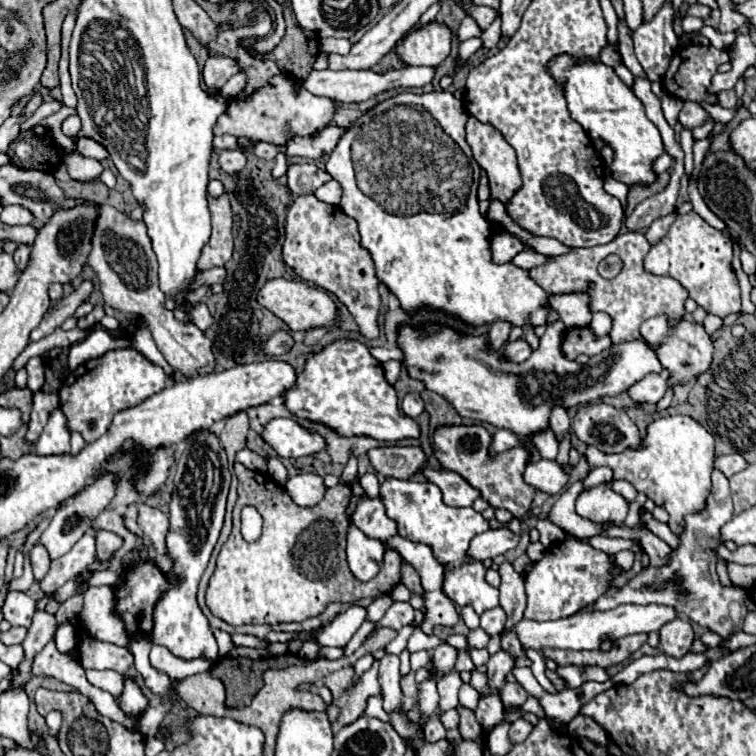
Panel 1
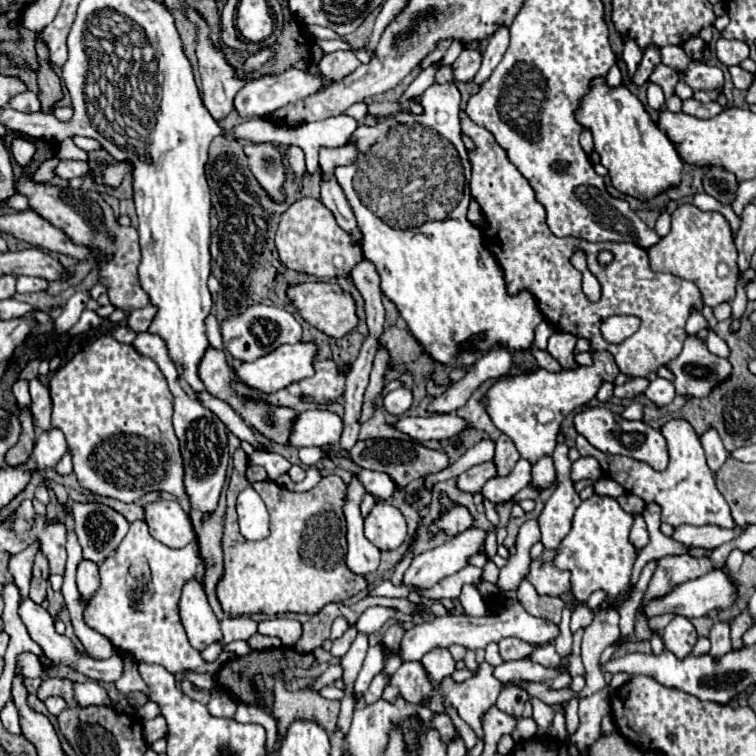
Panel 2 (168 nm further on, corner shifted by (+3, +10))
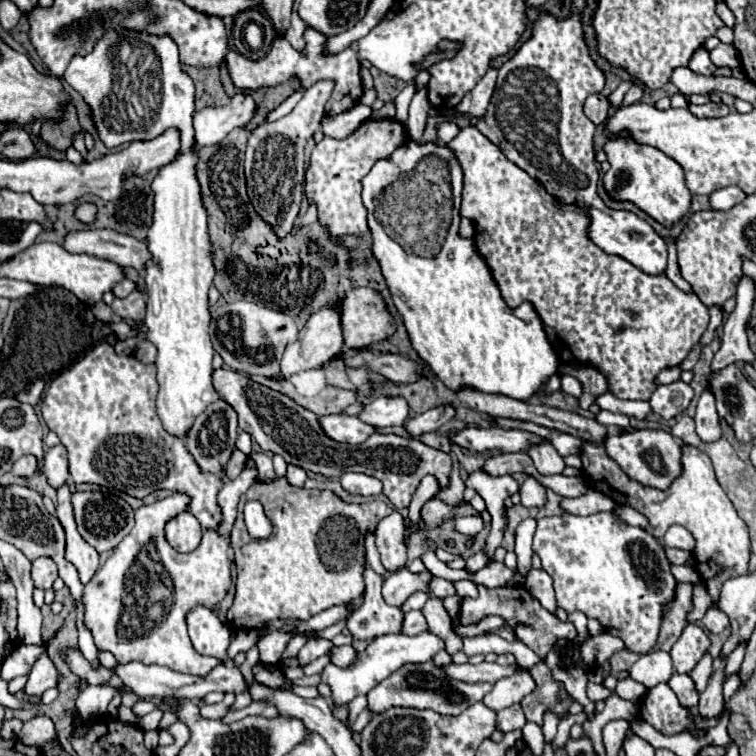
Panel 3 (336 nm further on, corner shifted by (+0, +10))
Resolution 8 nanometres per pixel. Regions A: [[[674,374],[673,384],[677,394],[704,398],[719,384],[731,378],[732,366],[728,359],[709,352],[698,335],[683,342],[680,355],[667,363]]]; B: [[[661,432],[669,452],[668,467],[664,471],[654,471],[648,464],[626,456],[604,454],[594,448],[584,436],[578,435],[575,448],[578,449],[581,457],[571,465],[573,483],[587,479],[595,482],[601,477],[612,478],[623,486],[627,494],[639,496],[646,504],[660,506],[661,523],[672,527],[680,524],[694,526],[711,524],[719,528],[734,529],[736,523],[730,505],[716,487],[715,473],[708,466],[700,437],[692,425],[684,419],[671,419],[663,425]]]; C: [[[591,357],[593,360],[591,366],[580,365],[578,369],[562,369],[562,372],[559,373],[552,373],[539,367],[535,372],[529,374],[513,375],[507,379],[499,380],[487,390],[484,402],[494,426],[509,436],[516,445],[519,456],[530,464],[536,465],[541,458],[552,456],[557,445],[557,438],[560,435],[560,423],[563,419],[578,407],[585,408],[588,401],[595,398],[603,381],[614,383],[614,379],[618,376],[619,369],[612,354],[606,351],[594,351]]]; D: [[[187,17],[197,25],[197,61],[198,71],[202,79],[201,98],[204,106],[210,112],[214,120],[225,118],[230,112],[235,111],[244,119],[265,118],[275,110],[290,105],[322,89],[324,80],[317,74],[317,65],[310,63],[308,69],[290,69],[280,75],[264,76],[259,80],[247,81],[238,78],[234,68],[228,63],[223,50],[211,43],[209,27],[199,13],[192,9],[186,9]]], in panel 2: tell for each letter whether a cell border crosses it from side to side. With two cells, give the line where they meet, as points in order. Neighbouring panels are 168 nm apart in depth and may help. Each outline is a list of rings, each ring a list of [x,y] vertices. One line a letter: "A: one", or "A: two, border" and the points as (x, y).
A: one
B: two, border (581, 457), (588, 455), (593, 457), (599, 464), (603, 476)
C: one
D: two, border (247, 81), (233, 98), (234, 110)

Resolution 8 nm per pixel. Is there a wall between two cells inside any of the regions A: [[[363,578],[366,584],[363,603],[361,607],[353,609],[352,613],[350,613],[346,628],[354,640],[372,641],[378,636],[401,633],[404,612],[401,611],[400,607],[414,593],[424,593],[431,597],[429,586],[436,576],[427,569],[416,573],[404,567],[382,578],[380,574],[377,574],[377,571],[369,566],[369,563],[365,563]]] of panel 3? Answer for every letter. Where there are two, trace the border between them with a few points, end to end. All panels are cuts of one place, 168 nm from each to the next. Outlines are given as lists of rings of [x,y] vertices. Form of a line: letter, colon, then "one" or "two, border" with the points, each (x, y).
A: two, border (384, 578), (381, 584), (382, 597), (390, 605), (399, 607)

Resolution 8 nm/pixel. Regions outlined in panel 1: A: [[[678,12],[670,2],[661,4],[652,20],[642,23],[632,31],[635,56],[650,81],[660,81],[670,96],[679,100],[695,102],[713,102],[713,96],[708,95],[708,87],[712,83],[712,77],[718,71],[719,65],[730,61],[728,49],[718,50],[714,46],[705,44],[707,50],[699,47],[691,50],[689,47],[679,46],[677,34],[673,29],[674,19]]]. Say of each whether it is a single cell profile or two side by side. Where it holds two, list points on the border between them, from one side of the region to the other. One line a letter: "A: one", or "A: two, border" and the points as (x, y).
A: two, border (680, 48), (669, 59), (660, 80)

